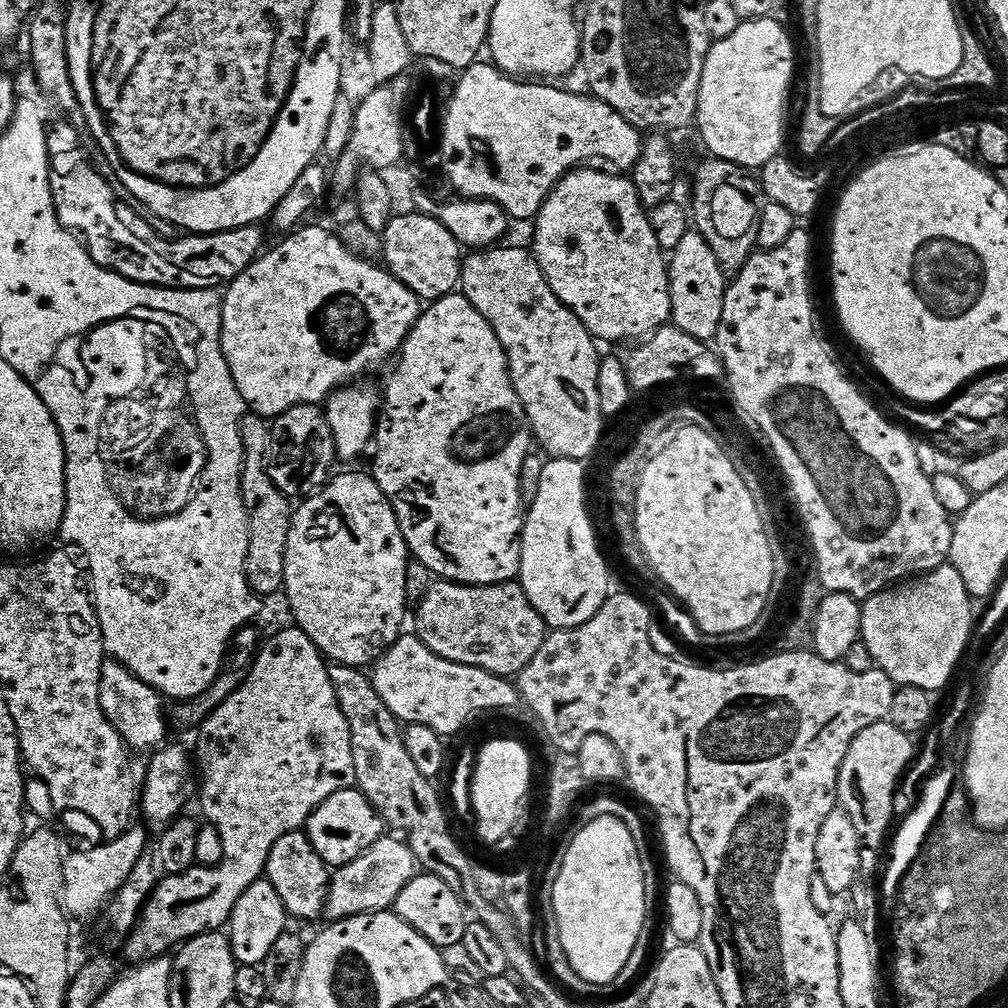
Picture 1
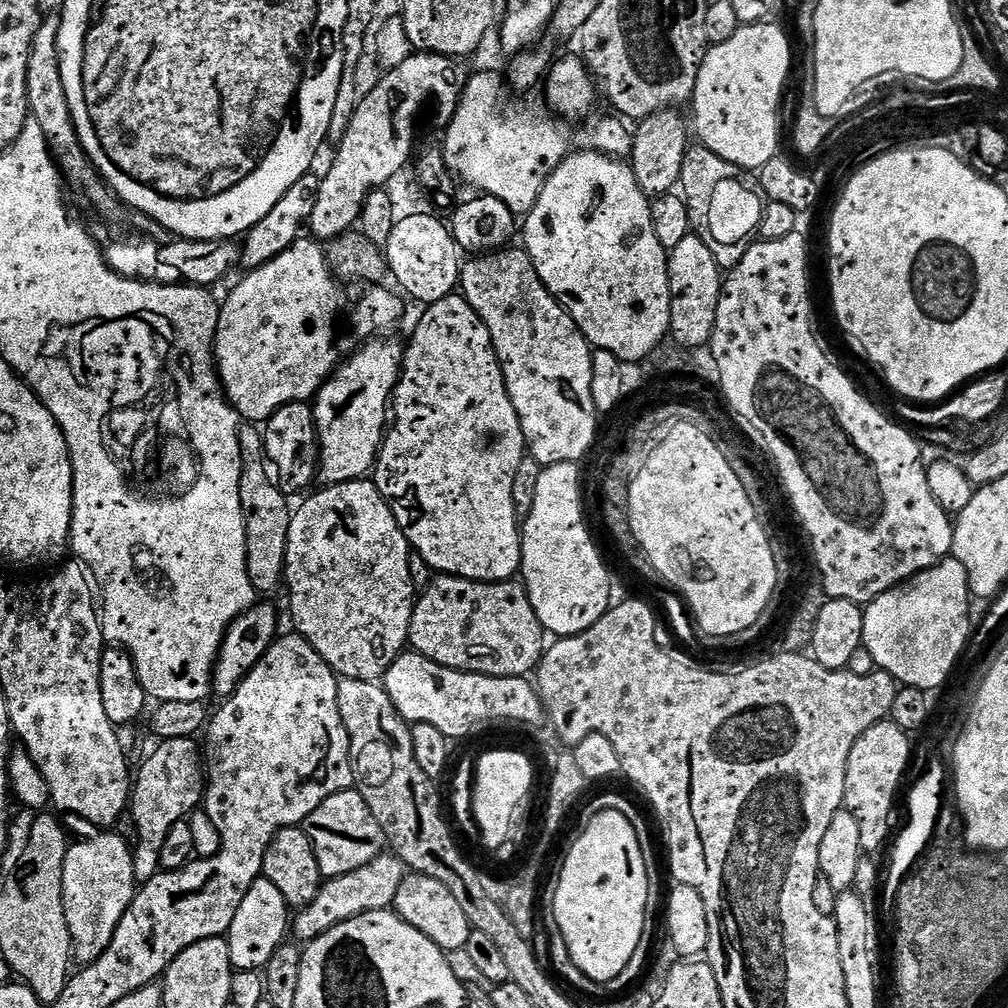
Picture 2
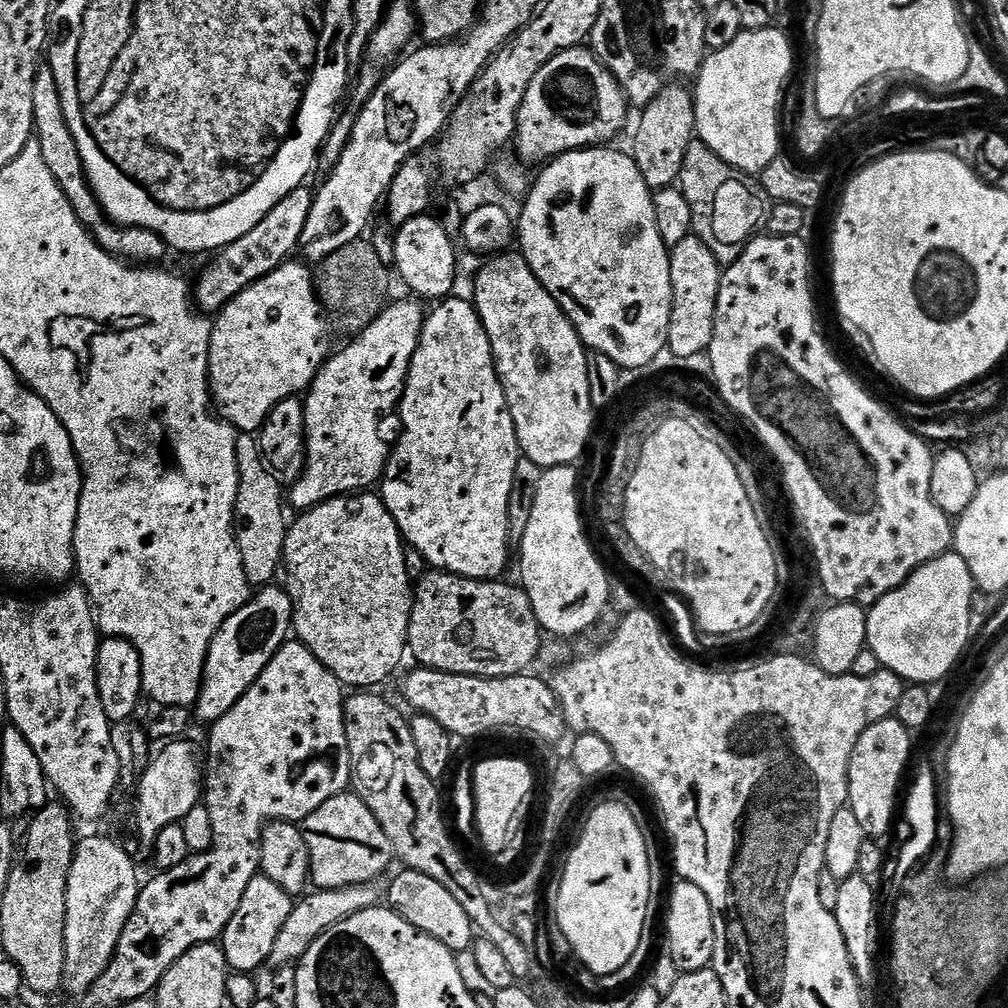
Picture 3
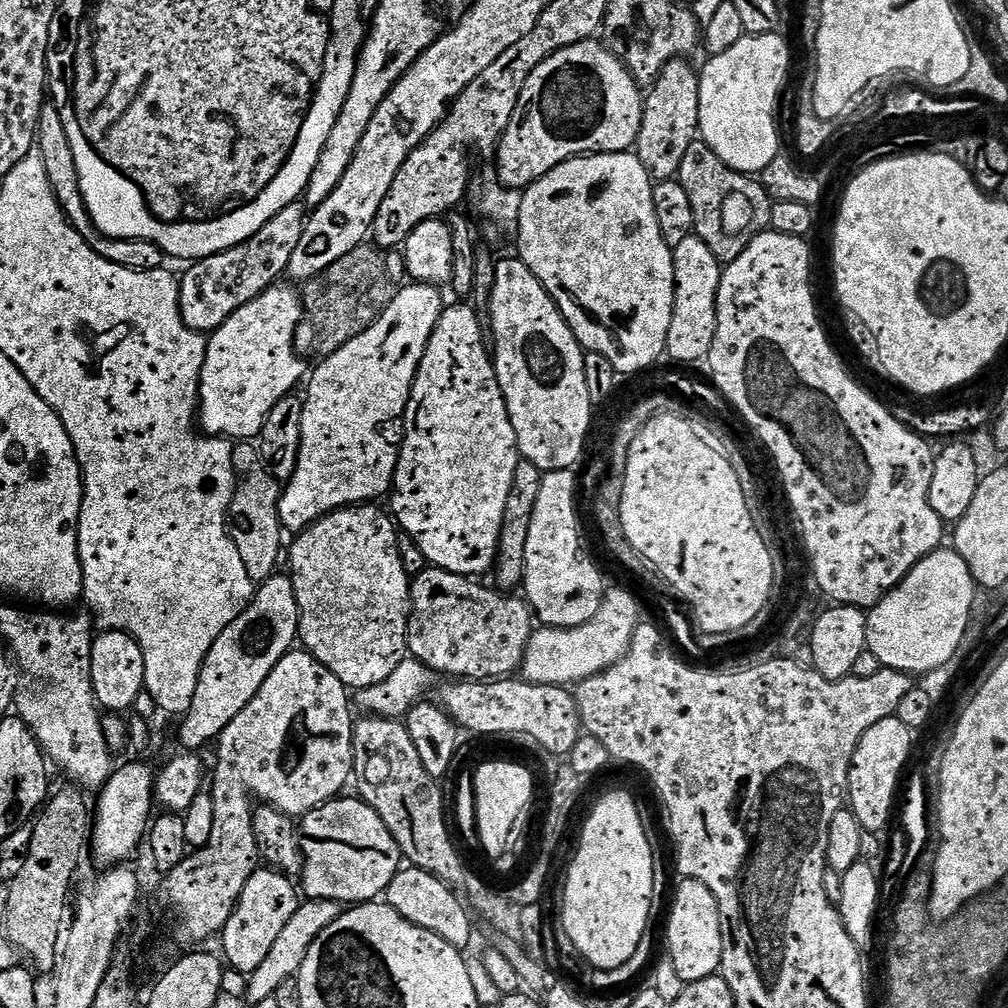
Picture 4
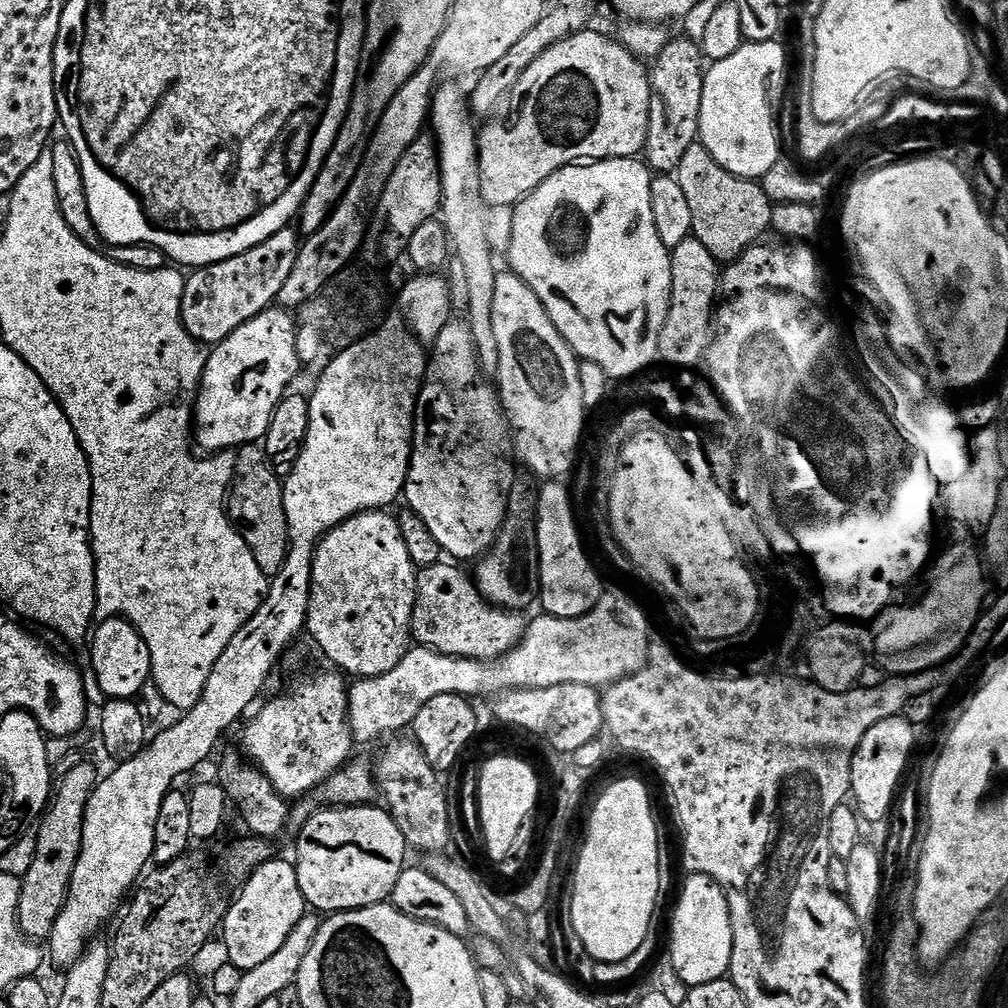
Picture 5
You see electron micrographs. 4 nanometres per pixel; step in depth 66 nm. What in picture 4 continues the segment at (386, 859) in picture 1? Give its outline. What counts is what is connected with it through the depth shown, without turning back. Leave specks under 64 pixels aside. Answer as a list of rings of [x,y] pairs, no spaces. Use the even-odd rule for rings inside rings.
[[[329,900],[303,901],[300,908],[294,910],[290,922],[286,922],[285,928],[278,934],[278,938],[274,942],[273,948],[270,949],[270,954],[266,954],[262,966],[258,966],[258,970],[254,970],[248,976],[247,1003],[255,1006],[258,1002],[273,999],[282,982],[286,982],[292,977],[299,977],[302,962],[306,962],[306,954],[310,950],[310,946],[314,946],[314,938],[318,938],[318,934],[322,934],[322,930],[326,930],[326,926],[330,926],[330,922],[339,918],[341,911],[341,905]]]

